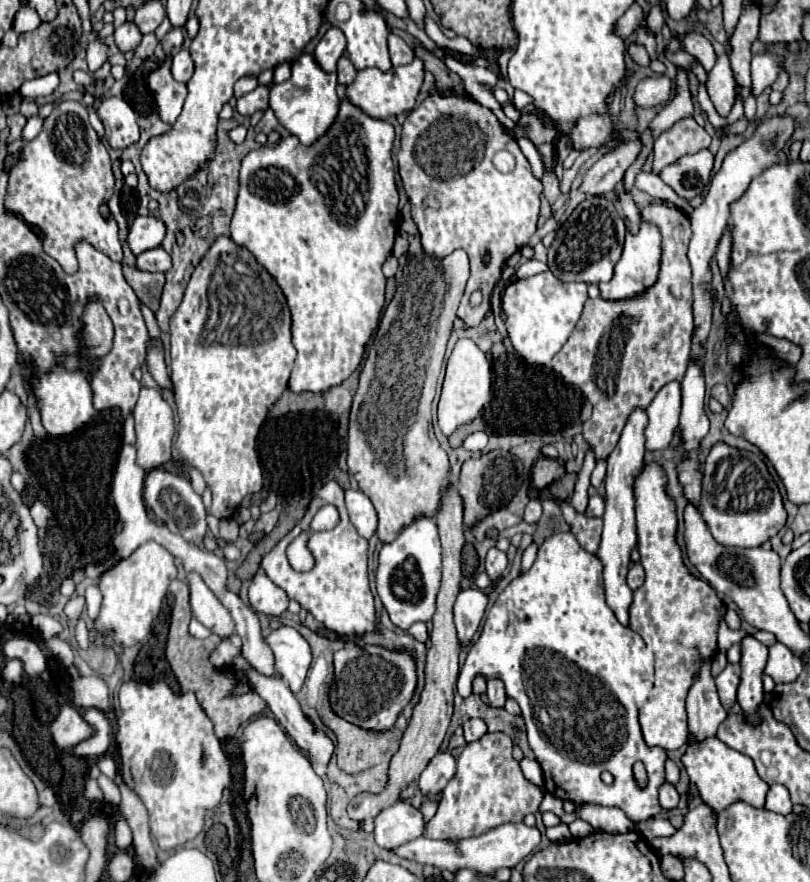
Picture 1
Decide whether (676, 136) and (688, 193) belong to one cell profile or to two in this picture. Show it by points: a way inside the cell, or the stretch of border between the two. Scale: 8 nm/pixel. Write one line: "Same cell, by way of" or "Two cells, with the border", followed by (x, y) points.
Two cells, with the border (659, 174), (667, 165), (671, 165), (677, 159), (708, 148)

